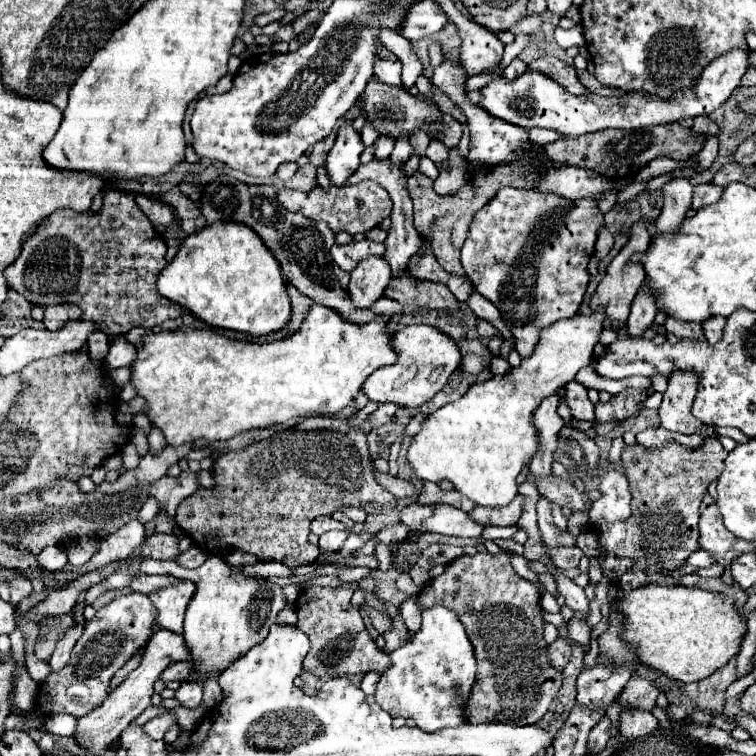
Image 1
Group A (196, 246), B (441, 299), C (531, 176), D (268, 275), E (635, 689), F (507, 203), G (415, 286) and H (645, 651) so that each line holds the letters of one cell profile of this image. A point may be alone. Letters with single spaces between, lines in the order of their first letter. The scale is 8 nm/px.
A D
B G
C
E
F
H

